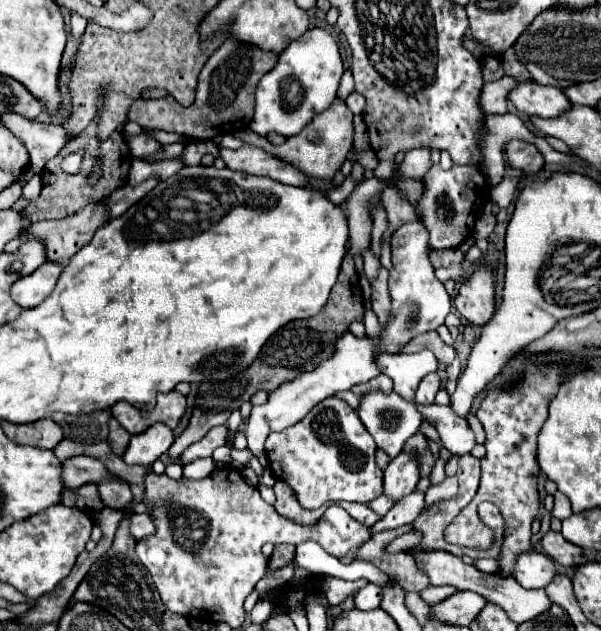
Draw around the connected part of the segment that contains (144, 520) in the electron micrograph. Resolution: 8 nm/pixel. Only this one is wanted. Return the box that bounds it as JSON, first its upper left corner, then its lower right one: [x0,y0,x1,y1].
[132,514,154,538]

